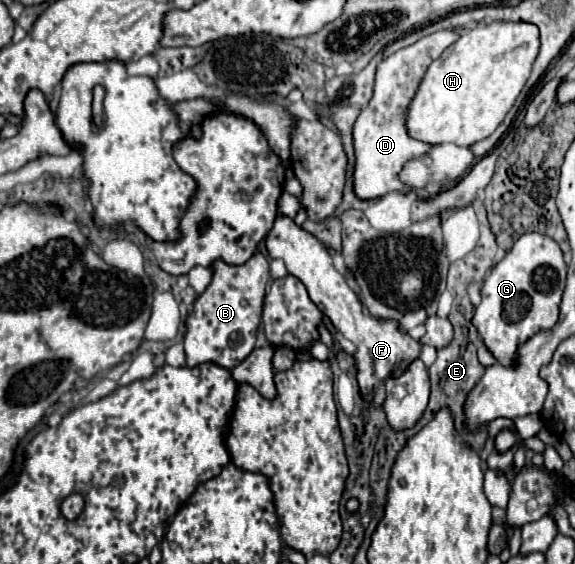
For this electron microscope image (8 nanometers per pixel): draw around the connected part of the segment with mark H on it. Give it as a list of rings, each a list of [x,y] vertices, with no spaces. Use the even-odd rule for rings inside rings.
[[[494,20],[462,34],[426,70],[406,118],[410,136],[432,146],[444,142],[472,146],[488,138],[524,88],[538,50],[538,26],[532,22]]]

